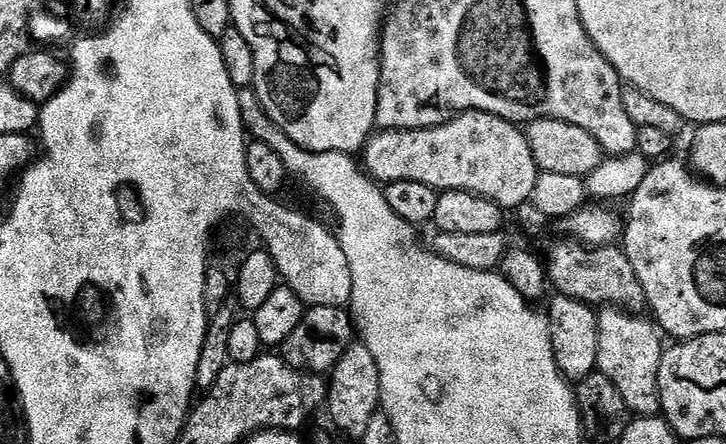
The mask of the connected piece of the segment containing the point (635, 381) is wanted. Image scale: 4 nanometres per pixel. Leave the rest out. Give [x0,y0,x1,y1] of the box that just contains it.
[596,306,662,416]

